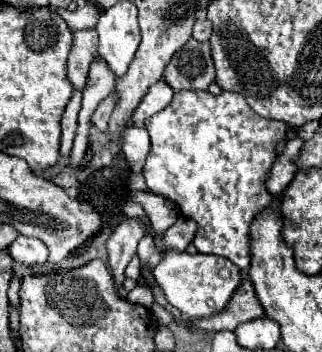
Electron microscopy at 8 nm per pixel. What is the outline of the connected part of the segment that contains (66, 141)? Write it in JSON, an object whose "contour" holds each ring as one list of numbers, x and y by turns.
{"contour":[[74,90,61,121,62,136,59,151,61,157,68,157,70,154,77,128,77,119,81,108,81,101,82,93]]}

